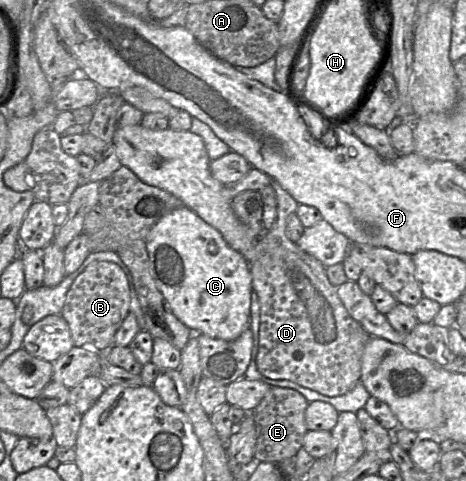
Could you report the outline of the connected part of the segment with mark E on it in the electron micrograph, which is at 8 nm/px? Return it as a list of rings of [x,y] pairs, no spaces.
[[[278,386],[270,387],[259,404],[250,412],[257,426],[254,459],[260,462],[279,463],[296,455],[308,431],[305,424],[305,410],[308,403],[298,391]]]

